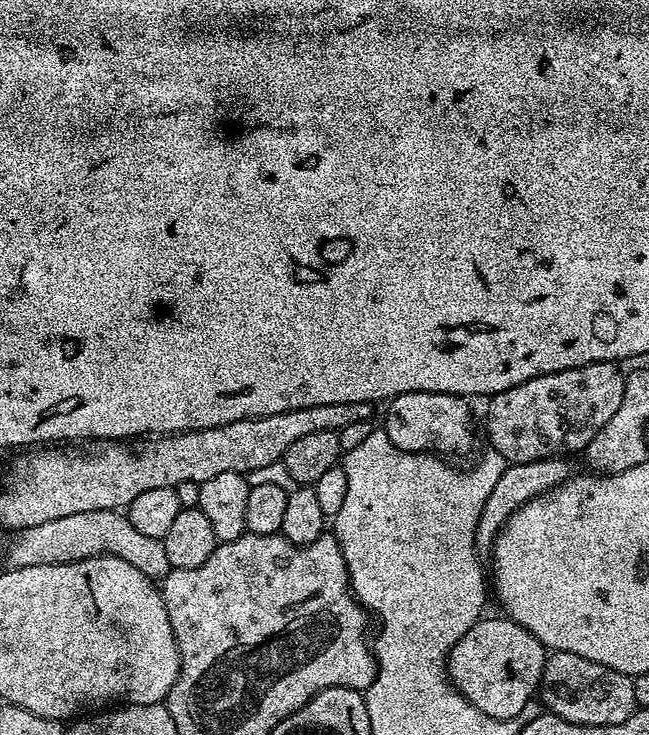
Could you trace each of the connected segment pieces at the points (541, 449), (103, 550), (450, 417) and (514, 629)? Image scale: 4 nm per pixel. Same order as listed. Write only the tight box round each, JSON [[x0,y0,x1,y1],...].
[[487,360,625,464],[8,510,172,582],[382,392,472,458],[446,618,546,719]]

